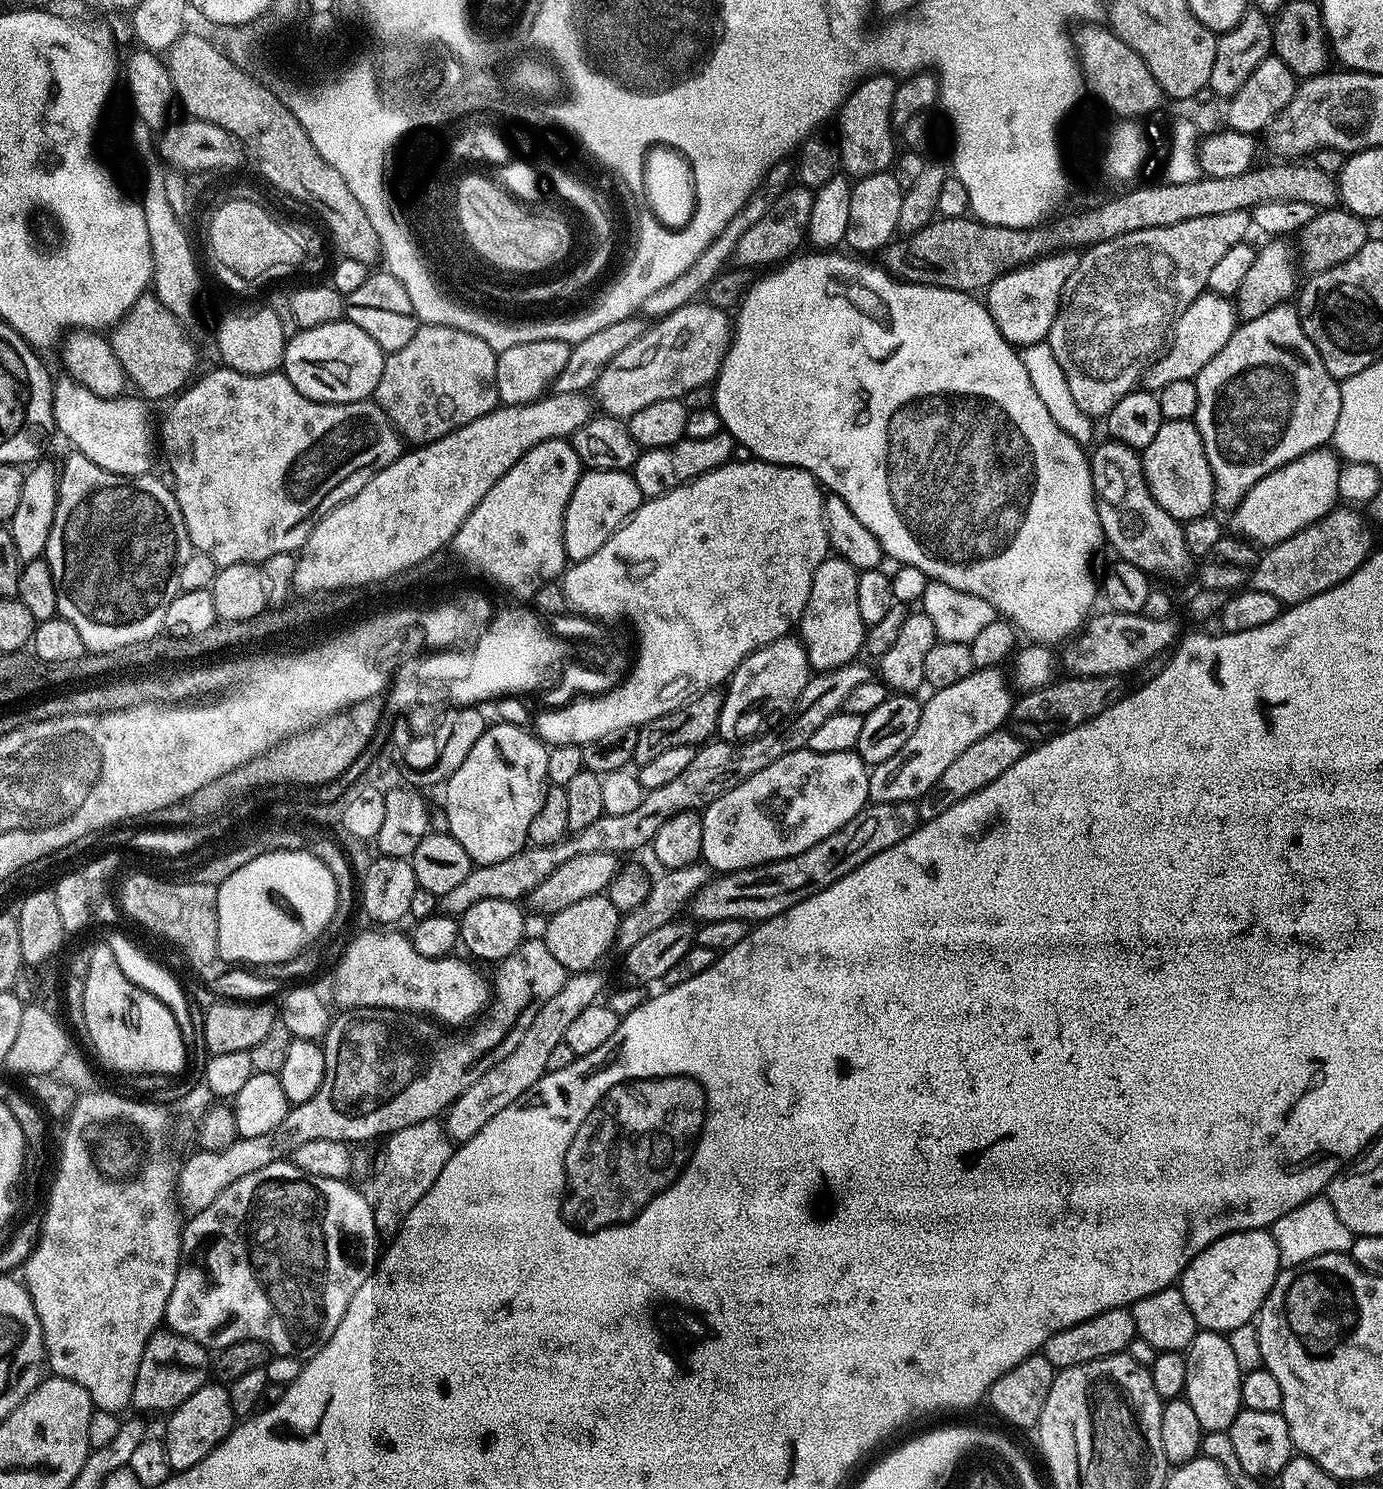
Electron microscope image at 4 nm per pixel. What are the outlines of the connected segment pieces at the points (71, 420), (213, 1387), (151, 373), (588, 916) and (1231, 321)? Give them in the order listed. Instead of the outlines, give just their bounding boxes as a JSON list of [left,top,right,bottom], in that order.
[[52,382,154,476],[162,1382,234,1472],[110,294,196,400],[542,894,622,973],[1142,291,1238,390]]

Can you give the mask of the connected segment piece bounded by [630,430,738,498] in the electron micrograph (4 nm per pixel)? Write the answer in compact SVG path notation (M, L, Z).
M721 430L713 434L711 438L682 439L674 446L665 448L649 448L641 451L640 456L632 465L630 471L638 482L638 490L645 496L661 496L678 486L688 484L696 476L707 472L713 472L715 468L721 468L723 464L733 459L732 451L737 451L738 445L729 432Z

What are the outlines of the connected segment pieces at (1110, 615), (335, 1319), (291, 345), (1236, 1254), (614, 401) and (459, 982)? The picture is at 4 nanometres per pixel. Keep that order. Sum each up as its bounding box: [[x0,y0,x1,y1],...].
[[1064,612,1179,678],[163,1159,378,1362],[282,318,385,404],[1178,1228,1281,1334],[594,302,734,418],[332,930,490,1026]]

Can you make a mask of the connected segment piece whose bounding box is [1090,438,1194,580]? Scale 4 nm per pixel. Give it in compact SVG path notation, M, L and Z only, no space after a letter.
M1108 438L1105 441L1105 444L1096 453L1091 453L1090 467L1094 494L1097 496L1096 509L1107 547L1109 544L1116 551L1115 555L1119 559L1138 566L1138 570L1147 572L1152 578L1161 576L1164 580L1184 580L1191 572L1193 575L1194 558L1190 554L1190 550L1186 550L1184 524L1175 520L1170 514L1166 514L1166 510L1162 510L1162 506L1158 506L1158 502L1154 502L1144 481L1144 461L1141 453L1137 449L1120 444L1117 440Z

